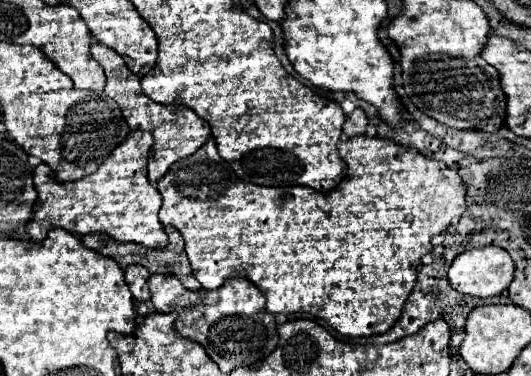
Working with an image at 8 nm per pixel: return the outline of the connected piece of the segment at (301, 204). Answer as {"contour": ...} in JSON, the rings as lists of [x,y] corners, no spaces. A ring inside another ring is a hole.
{"contour":[[[357,136],[353,140],[341,142],[339,144],[339,154],[341,154],[341,158],[347,164],[347,176],[333,190],[321,194],[321,192],[315,192],[315,190],[305,188],[305,186],[303,188],[295,188],[295,186],[257,186],[257,184],[243,182],[227,166],[227,162],[217,154],[215,140],[209,138],[195,154],[187,156],[185,160],[175,162],[169,168],[169,172],[157,182],[157,190],[163,196],[163,206],[159,210],[159,220],[161,220],[161,224],[171,224],[171,226],[175,226],[181,232],[181,236],[185,240],[185,252],[189,256],[193,274],[201,282],[203,288],[215,290],[227,278],[245,276],[245,278],[249,278],[265,294],[265,298],[267,298],[267,312],[269,314],[307,312],[311,316],[323,318],[327,324],[331,324],[337,332],[341,332],[345,336],[377,336],[377,334],[385,334],[393,326],[393,322],[401,316],[403,304],[405,304],[407,296],[411,294],[411,290],[415,286],[415,278],[417,278],[417,270],[419,270],[419,264],[421,264],[421,256],[427,254],[427,252],[431,252],[431,248],[433,248],[431,246],[431,238],[437,236],[437,234],[441,234],[443,230],[447,230],[447,226],[455,218],[461,218],[465,214],[465,210],[467,210],[467,206],[465,206],[467,186],[461,182],[461,178],[459,178],[459,174],[455,170],[451,170],[449,166],[445,166],[445,162],[423,158],[417,150],[405,150],[405,148],[393,144],[393,140]]]}

